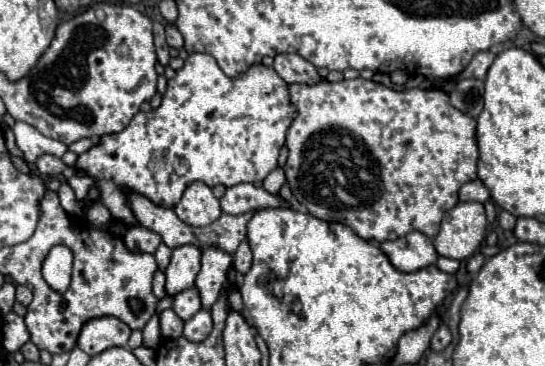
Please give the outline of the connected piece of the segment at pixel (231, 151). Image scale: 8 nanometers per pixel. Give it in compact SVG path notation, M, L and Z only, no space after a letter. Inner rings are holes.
M189 54L185 66L167 82L167 92L157 110L135 114L125 130L113 136L103 136L101 144L81 154L75 166L81 170L81 176L87 174L97 178L101 202L111 210L113 218L131 224L131 212L125 204L125 194L121 192L123 186L149 196L149 200L159 206L173 208L183 190L195 180L205 182L209 188L215 184L229 188L241 182L263 182L269 172L277 168L279 150L285 144L285 134L295 116L297 108L289 98L289 86L273 68L257 64L239 78L227 78L213 56Z

